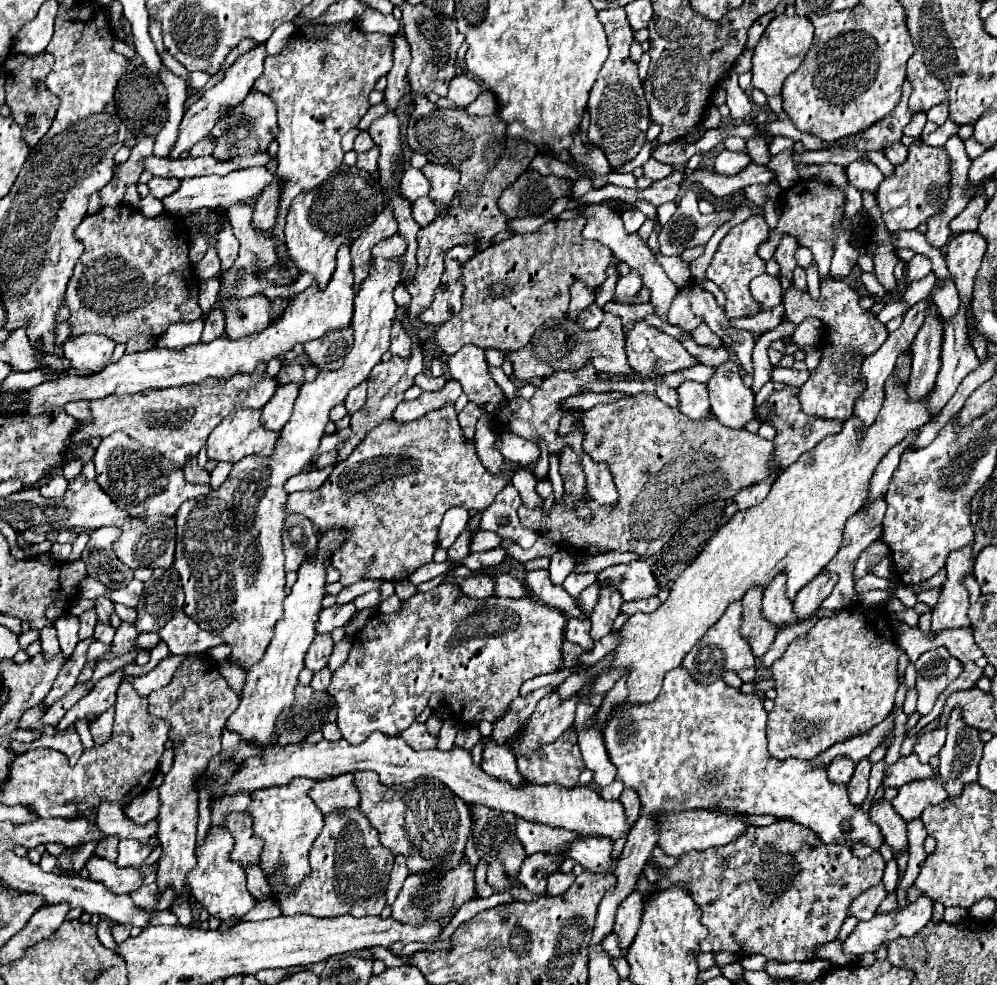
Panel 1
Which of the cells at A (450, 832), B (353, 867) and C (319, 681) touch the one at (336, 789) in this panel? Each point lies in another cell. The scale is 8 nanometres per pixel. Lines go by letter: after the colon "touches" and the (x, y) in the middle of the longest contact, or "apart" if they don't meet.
A: touches (356, 790)
B: touches (340, 810)
C: apart

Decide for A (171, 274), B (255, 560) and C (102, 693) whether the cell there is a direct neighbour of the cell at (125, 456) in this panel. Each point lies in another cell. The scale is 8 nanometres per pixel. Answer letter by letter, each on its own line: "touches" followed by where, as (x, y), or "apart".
A: apart
B: touches (193, 498)
C: apart

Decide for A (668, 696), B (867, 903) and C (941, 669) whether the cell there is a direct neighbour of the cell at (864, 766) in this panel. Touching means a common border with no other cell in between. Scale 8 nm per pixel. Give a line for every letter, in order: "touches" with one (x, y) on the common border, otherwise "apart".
A: touches (849, 797)
B: apart
C: apart

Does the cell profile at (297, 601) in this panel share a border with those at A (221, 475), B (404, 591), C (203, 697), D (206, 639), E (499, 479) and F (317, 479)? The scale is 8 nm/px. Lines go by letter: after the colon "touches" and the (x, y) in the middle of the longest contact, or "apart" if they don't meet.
A: apart
B: apart
C: touches (233, 711)
D: apart
E: touches (343, 543)
F: apart

